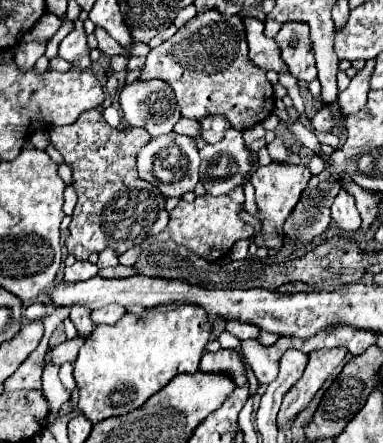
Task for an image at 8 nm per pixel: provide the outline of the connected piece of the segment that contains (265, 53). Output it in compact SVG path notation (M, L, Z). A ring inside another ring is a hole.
M246 17L244 31L246 31L246 41L248 41L252 63L260 69L266 69L266 71L272 69L276 73L282 73L284 63L280 61L280 51L276 49L276 41L264 35L264 23L254 17Z

